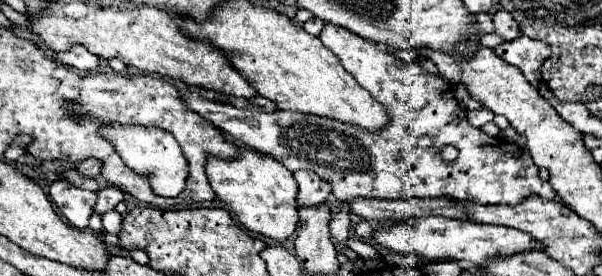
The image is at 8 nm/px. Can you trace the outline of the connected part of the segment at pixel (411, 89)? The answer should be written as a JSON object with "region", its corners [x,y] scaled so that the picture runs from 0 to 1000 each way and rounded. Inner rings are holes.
{"region":[[[540,87],[530,138],[566,217],[573,254],[640,384],[646,442],[633,471],[613,478],[553,428],[483,399],[414,406],[350,370],[314,312],[301,319],[297,348],[341,435],[380,478],[407,529],[450,558],[483,623],[517,616],[530,630],[550,667],[553,710],[566,732],[580,717],[746,710],[792,739],[859,739],[882,703],[909,725],[925,710],[915,667],[895,645],[895,609],[872,536],[829,493],[816,500],[772,435],[776,399],[759,370],[743,290],[716,275],[696,232],[676,232],[636,167],[606,152],[606,138],[556,87]],[[739,522],[752,522],[762,543],[756,587],[739,587],[729,565]]]}

